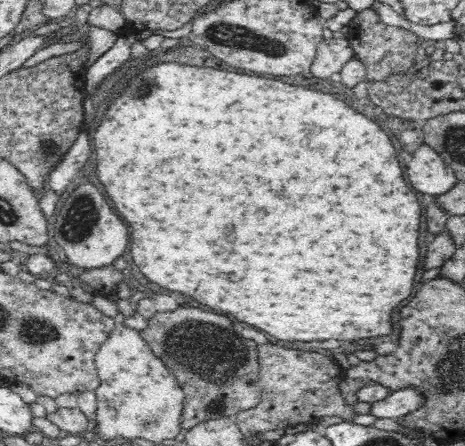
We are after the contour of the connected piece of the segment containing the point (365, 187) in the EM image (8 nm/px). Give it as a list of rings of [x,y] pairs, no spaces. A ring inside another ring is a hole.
[[[164,62],[132,78],[128,94],[118,98],[94,132],[98,156],[98,180],[118,208],[118,214],[130,222],[130,254],[140,272],[150,282],[172,292],[182,292],[194,300],[232,314],[278,340],[286,342],[326,342],[326,340],[362,340],[392,334],[394,308],[412,294],[418,270],[418,228],[422,208],[412,188],[406,184],[396,150],[390,138],[370,118],[358,114],[332,94],[292,86],[280,80],[268,80],[248,74],[236,74],[214,68],[196,68]]]

